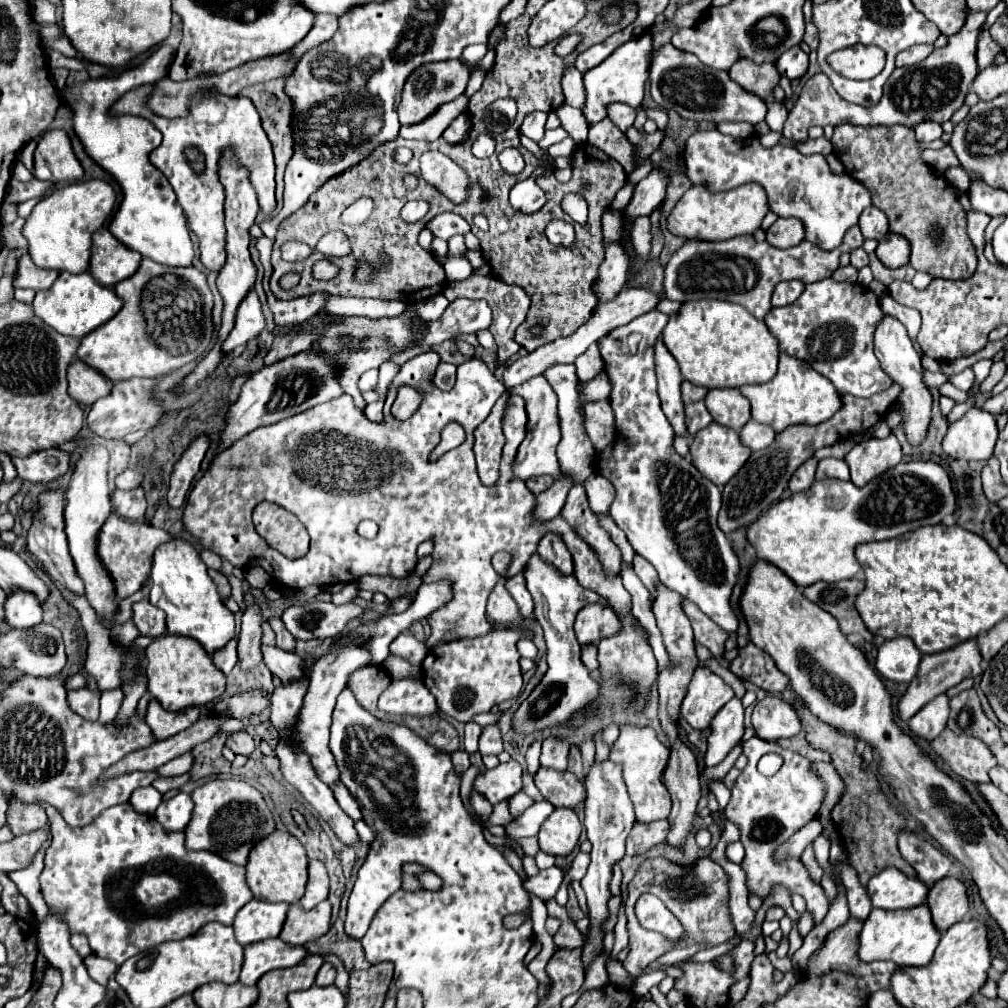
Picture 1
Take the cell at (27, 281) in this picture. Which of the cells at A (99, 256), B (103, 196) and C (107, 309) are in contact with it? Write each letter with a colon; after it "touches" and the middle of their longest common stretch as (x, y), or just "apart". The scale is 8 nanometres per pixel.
A: apart
B: touches (38, 266)
C: touches (51, 285)

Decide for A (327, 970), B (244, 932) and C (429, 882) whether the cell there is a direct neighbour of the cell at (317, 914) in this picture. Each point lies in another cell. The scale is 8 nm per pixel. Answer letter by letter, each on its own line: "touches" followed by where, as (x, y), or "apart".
A: apart
B: touches (284, 920)
C: apart

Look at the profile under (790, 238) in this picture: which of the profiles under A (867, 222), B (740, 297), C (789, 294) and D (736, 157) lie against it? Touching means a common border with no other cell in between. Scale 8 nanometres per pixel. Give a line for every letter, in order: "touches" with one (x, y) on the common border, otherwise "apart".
A: apart
B: touches (784, 248)
C: apart
D: touches (798, 219)

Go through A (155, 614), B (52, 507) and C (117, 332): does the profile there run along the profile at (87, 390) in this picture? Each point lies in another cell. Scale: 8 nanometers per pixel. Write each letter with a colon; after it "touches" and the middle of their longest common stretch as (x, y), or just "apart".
A: apart
B: apart
C: touches (95, 369)

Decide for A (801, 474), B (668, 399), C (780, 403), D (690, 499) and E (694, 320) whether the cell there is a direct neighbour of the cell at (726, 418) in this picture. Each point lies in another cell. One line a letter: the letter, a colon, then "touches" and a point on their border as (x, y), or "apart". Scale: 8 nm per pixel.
A: apart
B: apart
C: touches (748, 401)
D: apart
E: touches (724, 387)

